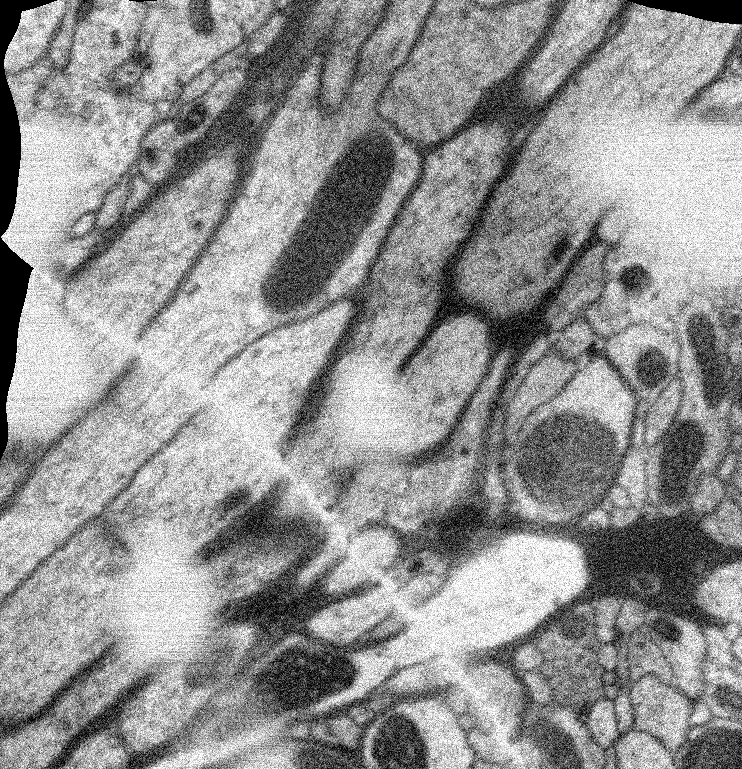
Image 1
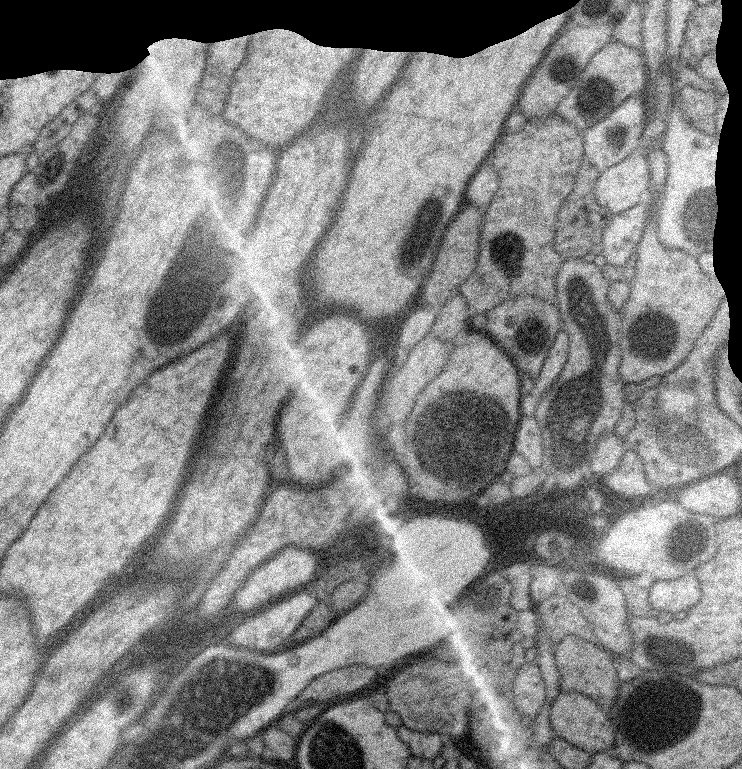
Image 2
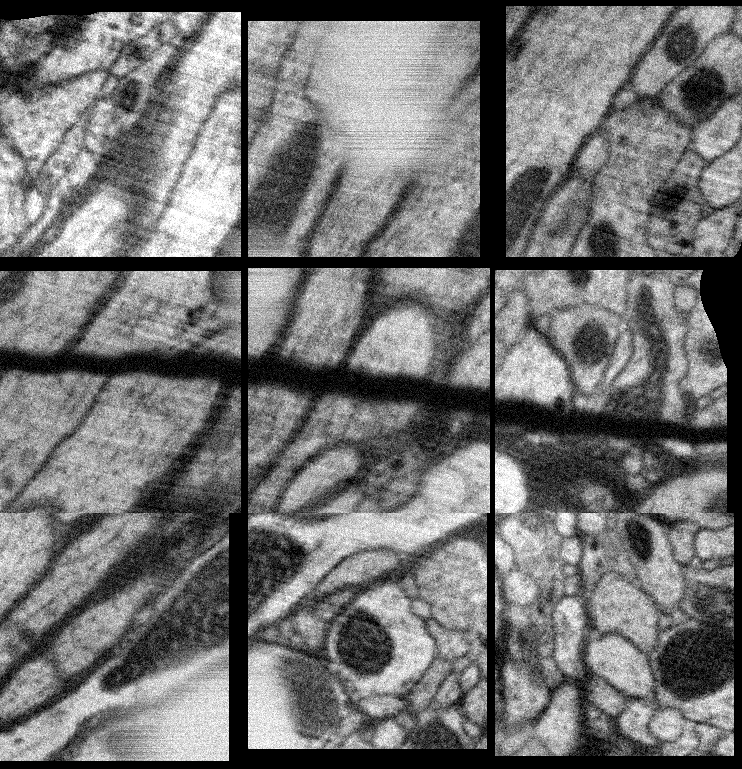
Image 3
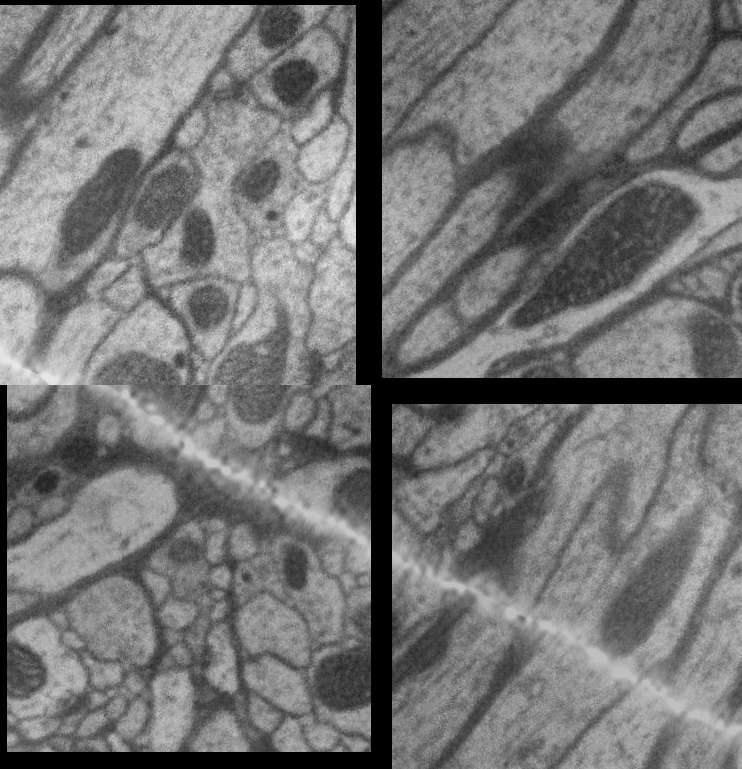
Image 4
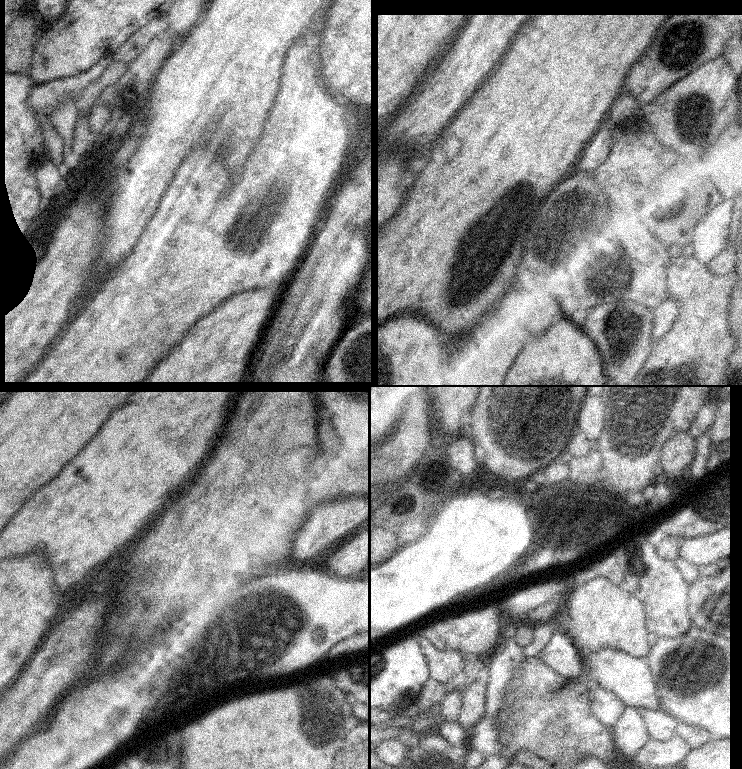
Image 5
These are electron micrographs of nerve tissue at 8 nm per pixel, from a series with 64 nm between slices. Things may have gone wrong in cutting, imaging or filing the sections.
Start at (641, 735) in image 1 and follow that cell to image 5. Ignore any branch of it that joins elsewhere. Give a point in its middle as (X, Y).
(631, 678)

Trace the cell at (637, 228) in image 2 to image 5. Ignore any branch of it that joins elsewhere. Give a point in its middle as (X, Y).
(710, 236)

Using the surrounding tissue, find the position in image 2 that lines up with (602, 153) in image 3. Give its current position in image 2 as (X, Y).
(499, 174)

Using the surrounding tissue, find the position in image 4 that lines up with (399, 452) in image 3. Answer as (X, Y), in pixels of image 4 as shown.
(46, 471)

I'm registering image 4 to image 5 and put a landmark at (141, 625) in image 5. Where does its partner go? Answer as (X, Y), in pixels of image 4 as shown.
(535, 208)

